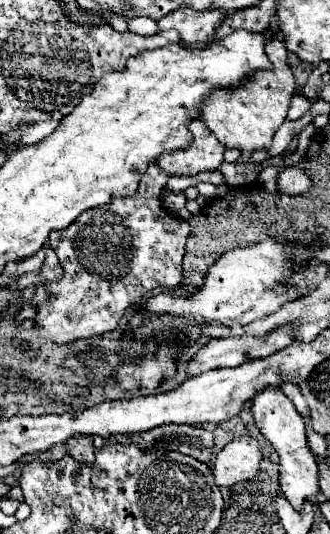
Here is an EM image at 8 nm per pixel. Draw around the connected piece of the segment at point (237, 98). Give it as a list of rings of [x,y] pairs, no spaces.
[[[274,39],[266,47],[266,55],[274,63],[274,71],[270,73],[254,73],[250,81],[246,81],[244,89],[236,93],[214,93],[206,105],[202,105],[202,121],[208,129],[218,137],[224,147],[232,147],[244,153],[268,151],[278,127],[286,121],[290,101],[296,93],[296,79],[286,61],[286,45],[280,39]]]

